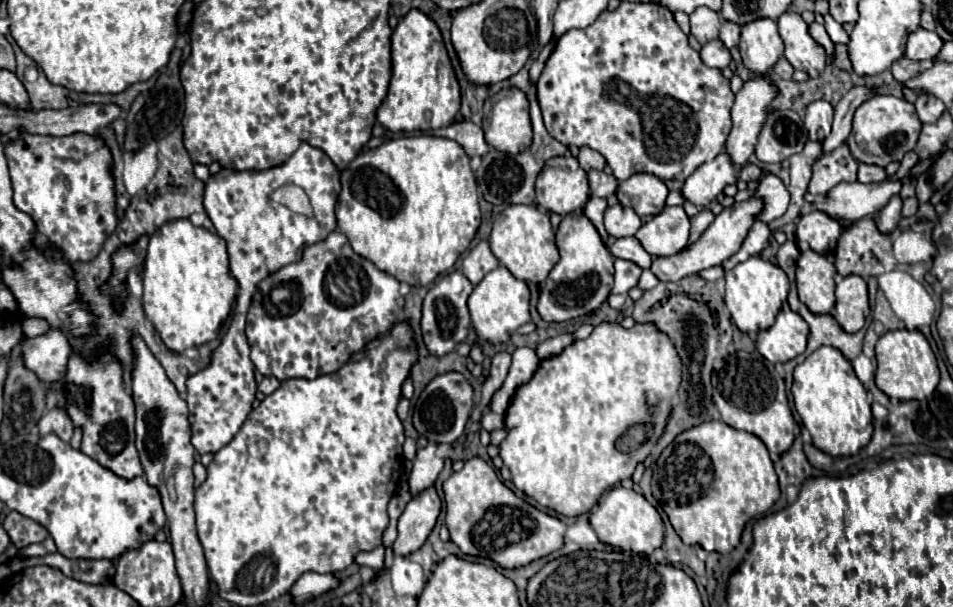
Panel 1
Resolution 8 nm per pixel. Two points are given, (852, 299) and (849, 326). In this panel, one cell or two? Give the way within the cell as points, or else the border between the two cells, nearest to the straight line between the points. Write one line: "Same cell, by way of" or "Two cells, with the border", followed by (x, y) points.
Same cell, by way of (849, 313)

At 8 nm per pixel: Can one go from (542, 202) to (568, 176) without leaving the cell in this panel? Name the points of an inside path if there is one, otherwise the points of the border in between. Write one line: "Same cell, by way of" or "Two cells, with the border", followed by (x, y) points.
Same cell, by way of (564, 188)

